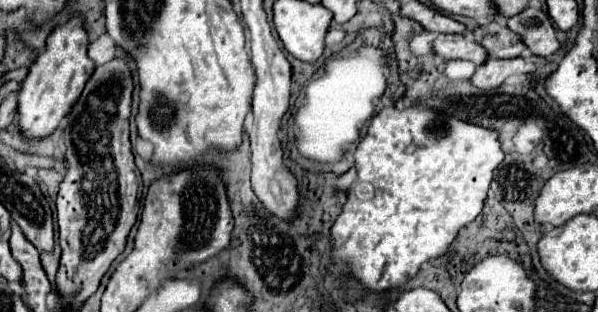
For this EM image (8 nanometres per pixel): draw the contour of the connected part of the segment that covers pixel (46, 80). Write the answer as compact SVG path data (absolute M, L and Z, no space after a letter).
M73 17L67 21L67 25L55 27L47 37L45 51L39 53L35 65L29 67L29 73L19 89L17 127L25 141L39 141L49 137L77 103L87 79L95 69L93 61L87 57L87 45L89 41L81 17Z

